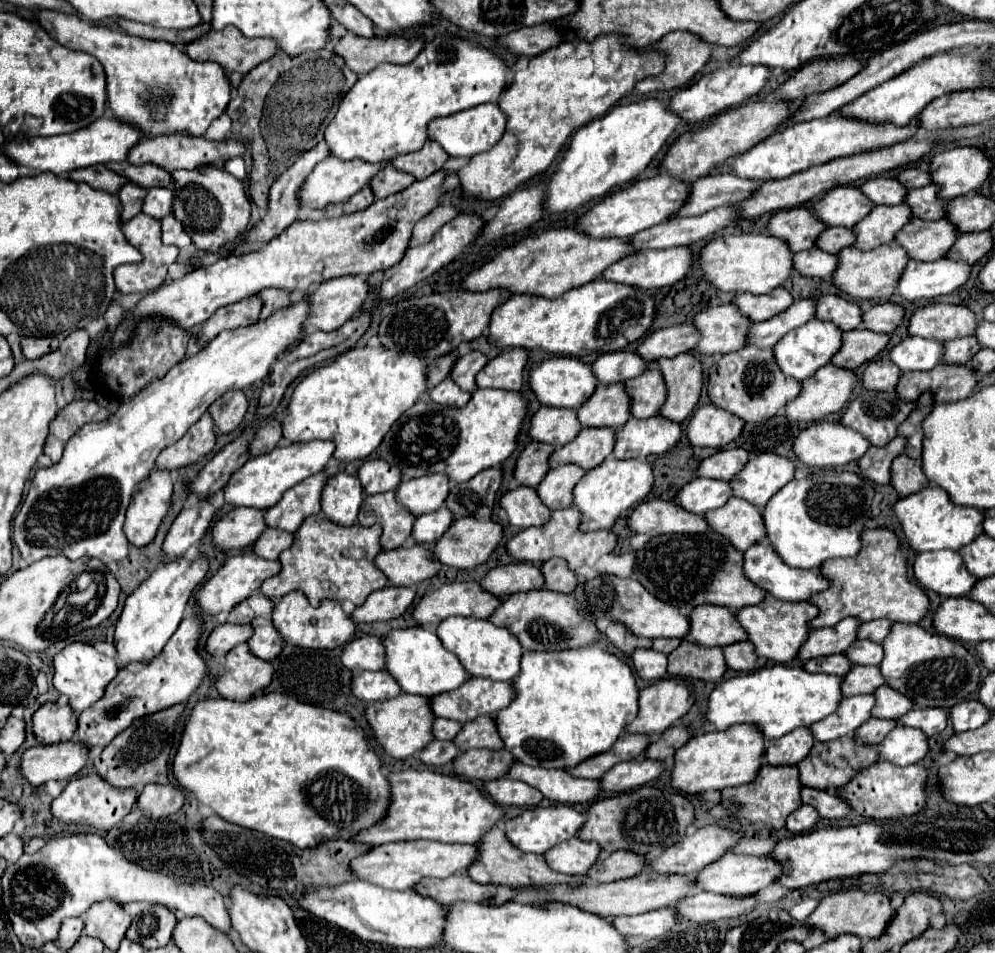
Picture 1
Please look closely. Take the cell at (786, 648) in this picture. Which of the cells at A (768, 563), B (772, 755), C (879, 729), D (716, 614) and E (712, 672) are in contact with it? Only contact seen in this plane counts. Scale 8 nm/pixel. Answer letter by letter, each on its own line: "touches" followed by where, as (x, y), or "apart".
A: touches (784, 600)
B: apart
C: apart
D: touches (740, 625)
E: apart

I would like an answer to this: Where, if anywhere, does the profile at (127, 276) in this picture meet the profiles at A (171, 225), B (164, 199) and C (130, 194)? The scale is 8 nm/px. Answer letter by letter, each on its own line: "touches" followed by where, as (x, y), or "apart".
A: touches (164, 242)
B: touches (151, 216)
C: touches (132, 218)

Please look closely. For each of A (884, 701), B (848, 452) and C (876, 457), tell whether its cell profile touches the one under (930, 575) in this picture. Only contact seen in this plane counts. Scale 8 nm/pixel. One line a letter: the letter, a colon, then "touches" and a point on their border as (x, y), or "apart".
A: apart
B: apart
C: apart

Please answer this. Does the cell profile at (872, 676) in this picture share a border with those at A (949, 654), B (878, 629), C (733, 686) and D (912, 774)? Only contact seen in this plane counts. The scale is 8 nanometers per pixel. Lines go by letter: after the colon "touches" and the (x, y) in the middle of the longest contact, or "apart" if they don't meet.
A: touches (881, 674)
B: apart
C: touches (840, 687)
D: apart

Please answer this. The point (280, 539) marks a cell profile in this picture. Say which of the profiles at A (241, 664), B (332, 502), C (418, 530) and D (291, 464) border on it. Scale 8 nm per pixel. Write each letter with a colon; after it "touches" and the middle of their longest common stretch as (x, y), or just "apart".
A: apart
B: apart
C: apart
D: apart

